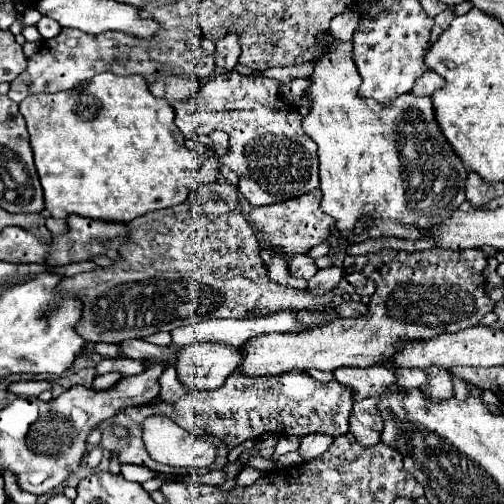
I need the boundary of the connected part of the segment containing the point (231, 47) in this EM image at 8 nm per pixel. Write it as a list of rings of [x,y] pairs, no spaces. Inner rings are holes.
[[[227,33],[225,37],[215,41],[213,57],[215,57],[215,65],[219,69],[231,71],[237,65],[239,55],[241,55],[241,45],[239,45],[239,35],[237,33]]]

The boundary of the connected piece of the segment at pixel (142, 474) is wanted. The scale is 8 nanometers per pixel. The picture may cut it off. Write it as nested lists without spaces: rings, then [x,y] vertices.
[[[123,463],[121,465],[121,475],[127,479],[127,481],[135,481],[135,483],[145,483],[149,479],[153,479],[157,473],[143,467],[143,465],[131,465],[131,463]]]

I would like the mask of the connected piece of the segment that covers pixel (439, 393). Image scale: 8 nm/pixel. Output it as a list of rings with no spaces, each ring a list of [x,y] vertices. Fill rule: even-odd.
[[[427,369],[429,381],[421,387],[425,393],[429,393],[433,399],[447,399],[453,395],[453,383],[449,377],[449,371],[445,369]]]

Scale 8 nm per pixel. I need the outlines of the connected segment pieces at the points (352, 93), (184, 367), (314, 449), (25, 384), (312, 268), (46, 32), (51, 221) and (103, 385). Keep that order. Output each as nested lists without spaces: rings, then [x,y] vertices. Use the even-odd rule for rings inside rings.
[[[331,33],[325,35],[325,51],[317,61],[315,61],[315,69],[309,77],[311,85],[307,87],[305,91],[305,97],[309,99],[311,107],[309,107],[309,113],[303,117],[303,131],[319,145],[319,177],[321,177],[321,191],[323,191],[323,201],[321,201],[321,209],[325,213],[329,213],[333,219],[335,219],[335,227],[347,237],[349,243],[357,243],[357,241],[365,241],[365,239],[377,239],[381,235],[391,235],[391,237],[399,237],[399,239],[419,239],[423,237],[433,225],[439,225],[441,221],[445,221],[447,217],[451,217],[451,213],[455,209],[459,209],[459,205],[465,201],[465,181],[467,181],[467,169],[461,161],[461,157],[453,151],[451,143],[445,139],[439,123],[435,121],[435,109],[433,109],[433,101],[431,97],[417,97],[413,93],[403,93],[399,95],[391,105],[381,105],[373,99],[365,99],[359,95],[359,73],[357,73],[357,67],[355,67],[355,61],[353,61],[353,43],[351,41],[339,41],[335,39]],[[361,215],[371,215],[375,221],[373,225],[365,231],[365,235],[353,235],[353,227],[357,223],[357,219]]]
[[[203,343],[185,347],[175,369],[179,379],[187,387],[187,393],[195,393],[219,389],[219,385],[223,385],[227,375],[231,375],[237,365],[237,347]]]
[[[319,433],[301,437],[299,455],[303,457],[303,463],[305,463],[305,461],[313,461],[313,459],[317,459],[321,453],[325,453],[327,447],[331,445],[331,441],[333,441],[333,439],[323,439],[323,435],[319,435]]]
[[[19,381],[19,383],[11,383],[9,385],[11,393],[15,393],[15,395],[27,395],[27,397],[37,397],[45,389],[51,389],[51,385],[47,381]]]
[[[307,253],[305,255],[295,255],[289,263],[289,269],[291,269],[293,277],[303,277],[307,281],[313,277],[313,273],[317,273],[315,259],[311,259]]]
[[[41,17],[41,21],[37,23],[37,29],[43,35],[43,39],[51,39],[51,37],[59,35],[61,25],[57,25],[57,21],[51,19],[51,17]]]
[[[47,215],[47,217],[45,217],[45,225],[47,225],[47,229],[49,229],[51,233],[55,233],[55,235],[59,235],[59,233],[65,233],[65,231],[67,231],[65,219],[55,219],[55,217],[51,217],[51,215]]]
[[[105,373],[105,375],[99,375],[99,377],[95,377],[91,389],[95,389],[95,391],[107,391],[107,389],[113,389],[113,387],[119,383],[119,379],[121,379],[119,373]]]

